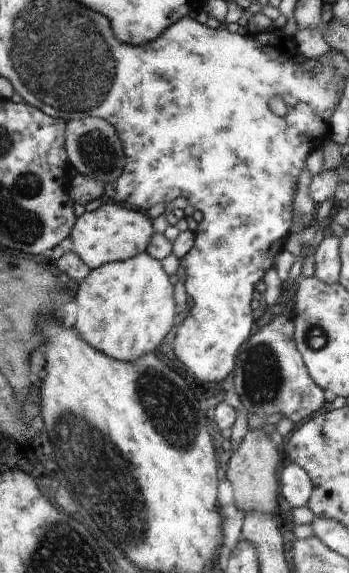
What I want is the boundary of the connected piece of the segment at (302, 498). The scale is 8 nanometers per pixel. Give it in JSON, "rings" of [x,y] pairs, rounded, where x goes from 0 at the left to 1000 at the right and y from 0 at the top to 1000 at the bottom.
{"rings":[[[822,805],[808,827],[808,867],[842,888],[880,881],[900,857],[900,843],[880,822]]]}

